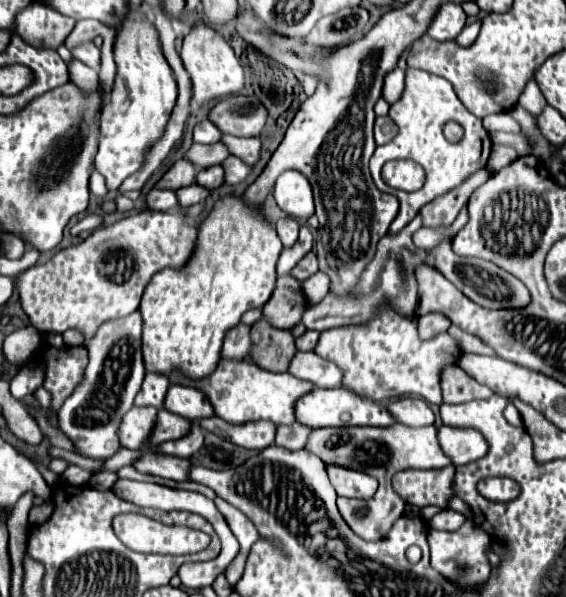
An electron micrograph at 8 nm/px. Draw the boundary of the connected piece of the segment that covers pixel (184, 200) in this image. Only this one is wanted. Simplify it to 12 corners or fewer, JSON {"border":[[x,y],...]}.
{"border":[[191,184],[179,188],[177,200],[181,208],[203,202],[209,190]]}

